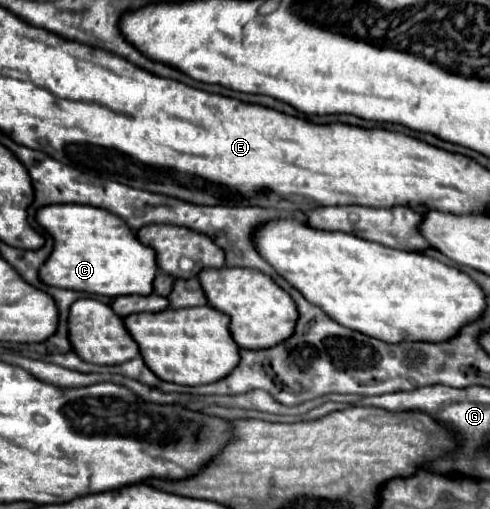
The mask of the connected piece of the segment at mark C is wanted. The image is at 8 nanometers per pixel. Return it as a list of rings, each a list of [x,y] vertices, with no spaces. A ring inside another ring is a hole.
[[[46,205],[38,209],[36,221],[54,239],[54,251],[44,261],[44,265],[38,269],[38,277],[42,283],[50,287],[86,291],[92,295],[106,295],[106,297],[150,295],[152,293],[152,279],[158,271],[156,261],[154,261],[154,251],[142,245],[136,239],[136,235],[128,227],[124,227],[124,221],[120,221],[120,217],[104,209],[92,209],[92,205]]]

